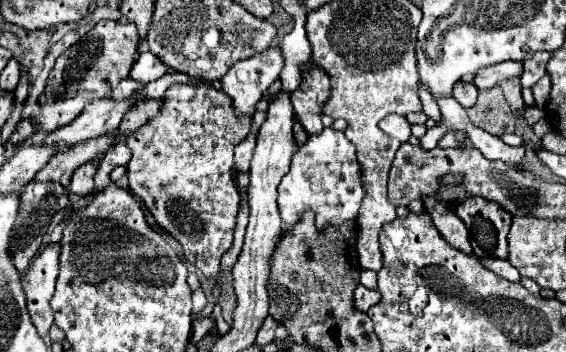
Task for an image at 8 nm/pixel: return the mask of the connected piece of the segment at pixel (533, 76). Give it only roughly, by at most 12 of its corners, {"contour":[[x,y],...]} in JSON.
{"contour":[[536,52],[524,60],[520,76],[532,88],[546,74],[550,52]]}

